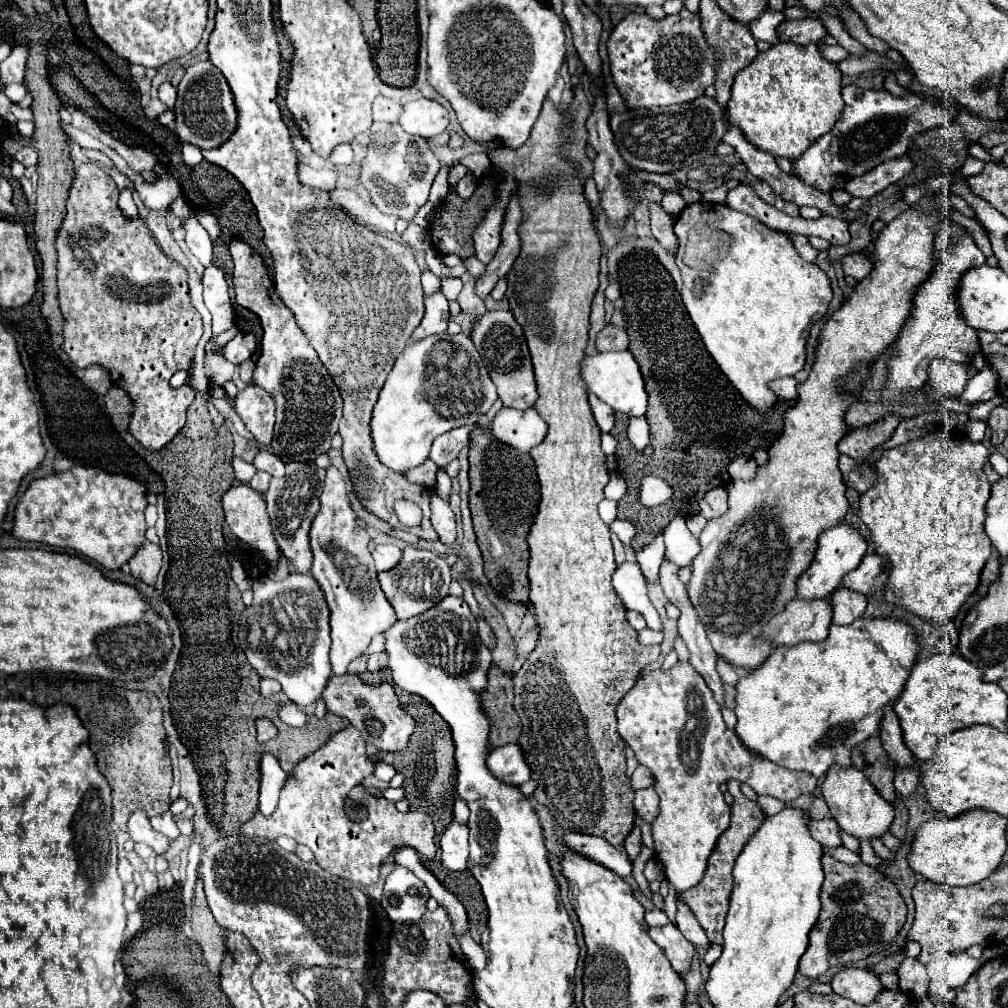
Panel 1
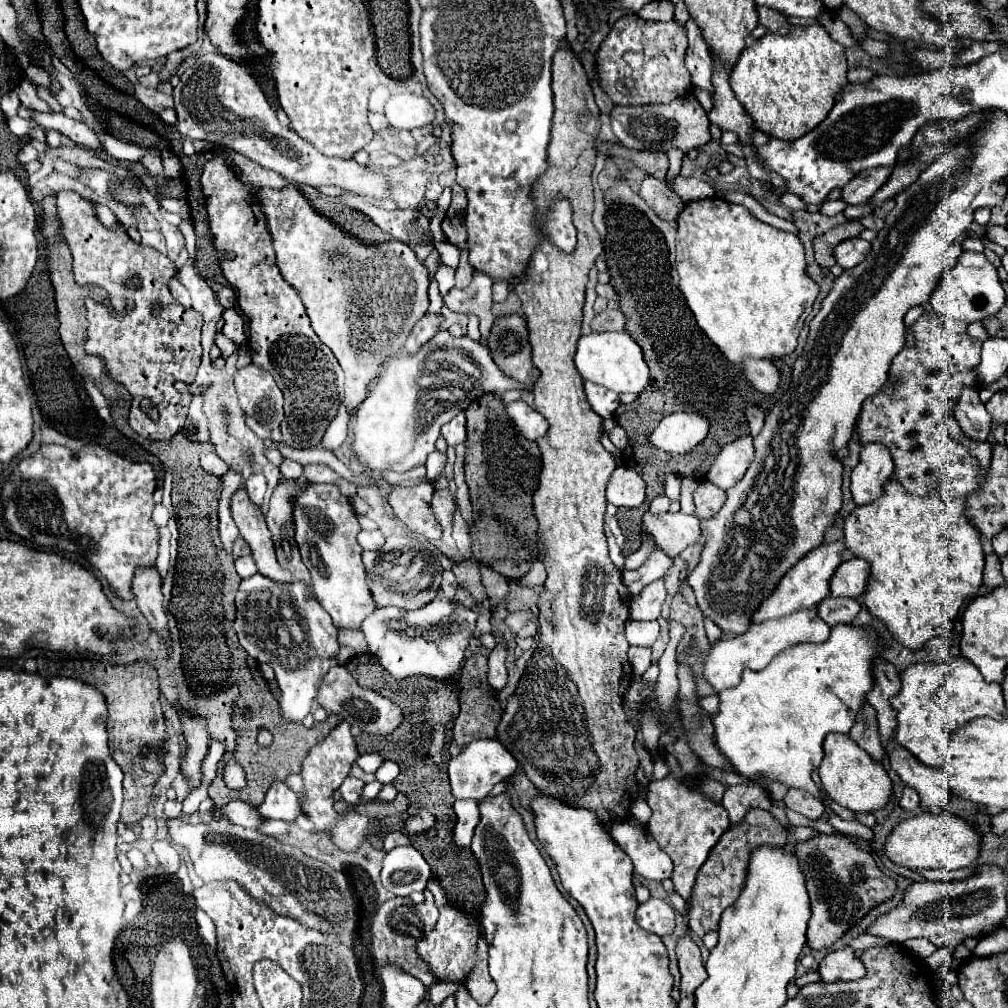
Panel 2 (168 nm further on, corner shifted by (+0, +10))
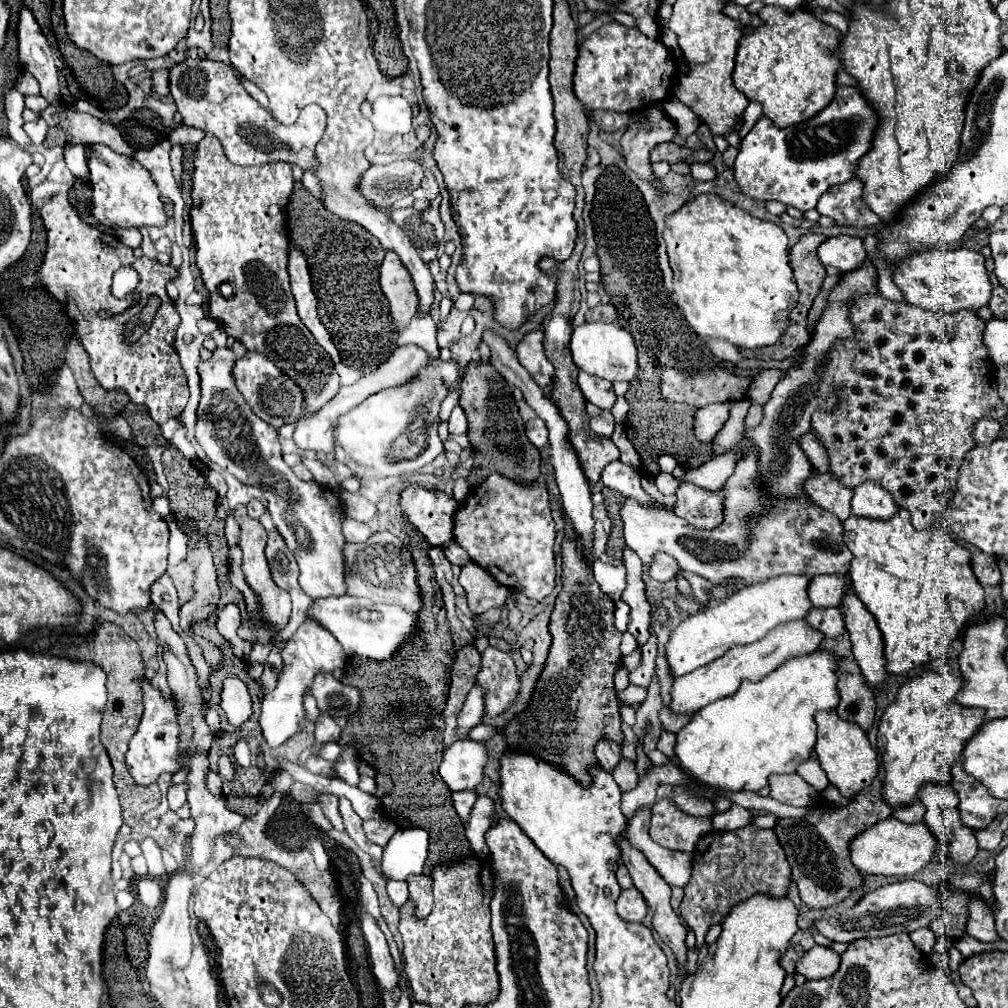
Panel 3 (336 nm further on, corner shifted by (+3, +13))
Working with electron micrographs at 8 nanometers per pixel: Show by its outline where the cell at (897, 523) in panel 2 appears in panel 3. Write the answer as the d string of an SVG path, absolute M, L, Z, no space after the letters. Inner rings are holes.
M899 506L893 520L865 520L851 514L847 520L843 520L843 528L843 540L853 554L849 568L853 592L875 616L877 626L883 632L889 674L903 674L913 666L943 656L951 642L965 628L965 624L985 608L983 586L973 576L973 568L969 566L971 552L953 540L945 522L937 522L933 524L933 528L917 532L905 508Z

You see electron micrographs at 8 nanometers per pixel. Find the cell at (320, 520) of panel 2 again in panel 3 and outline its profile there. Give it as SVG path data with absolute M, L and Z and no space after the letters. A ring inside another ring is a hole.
M217 348L213 358L199 366L201 376L201 402L197 410L195 438L205 450L207 458L231 472L245 484L259 486L269 504L275 528L293 552L301 576L299 584L311 598L329 598L347 594L345 588L345 536L341 532L343 508L335 492L325 488L315 480L299 480L291 468L281 458L281 446L277 440L277 430L267 422L259 420L239 390L233 384L231 368L235 364L235 354L231 348Z

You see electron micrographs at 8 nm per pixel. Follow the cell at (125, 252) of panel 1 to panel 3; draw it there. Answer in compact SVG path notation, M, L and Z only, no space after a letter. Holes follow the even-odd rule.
M67 192L55 194L39 212L47 230L47 252L39 274L21 278L21 284L33 286L33 280L37 280L65 306L67 316L73 322L73 330L81 338L83 348L91 358L91 370L105 390L127 392L131 402L145 404L149 408L149 414L157 424L177 418L189 400L189 390L179 354L173 348L173 336L181 316L173 300L167 296L165 284L179 276L179 270L171 262L161 264L159 260L147 256L139 260L133 258L133 250L119 242L119 238L103 230L95 230L91 224L83 222L75 206L69 202ZM125 264L131 264L139 272L141 280L131 296L125 300L115 300L109 296L111 278L113 272ZM151 294L157 294L163 304L145 332L145 338L141 336L137 342L129 344L125 340L127 322L143 310Z

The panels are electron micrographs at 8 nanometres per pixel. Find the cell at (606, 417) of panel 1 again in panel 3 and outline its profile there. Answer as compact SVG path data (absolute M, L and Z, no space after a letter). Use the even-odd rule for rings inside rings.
M579 372L579 386L587 402L599 406L601 410L611 410L617 396L613 392L613 384L609 380L589 376L587 372Z

